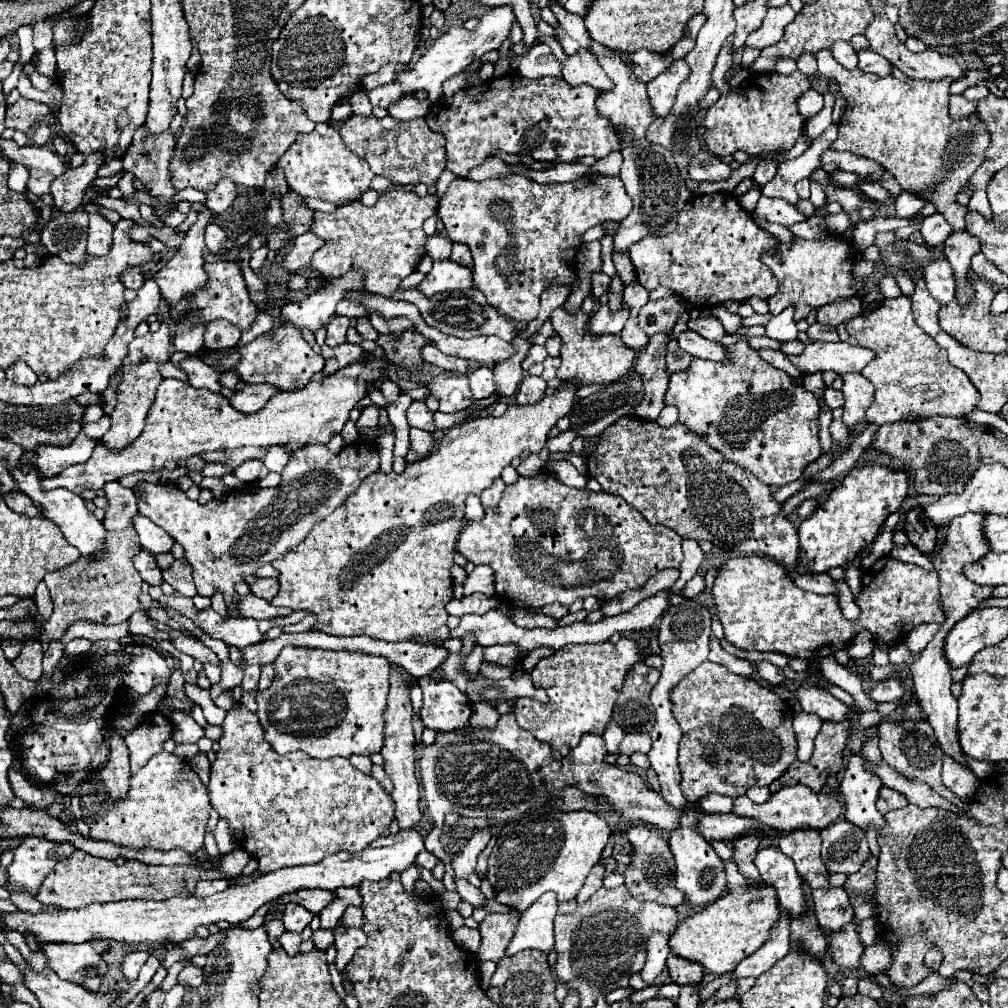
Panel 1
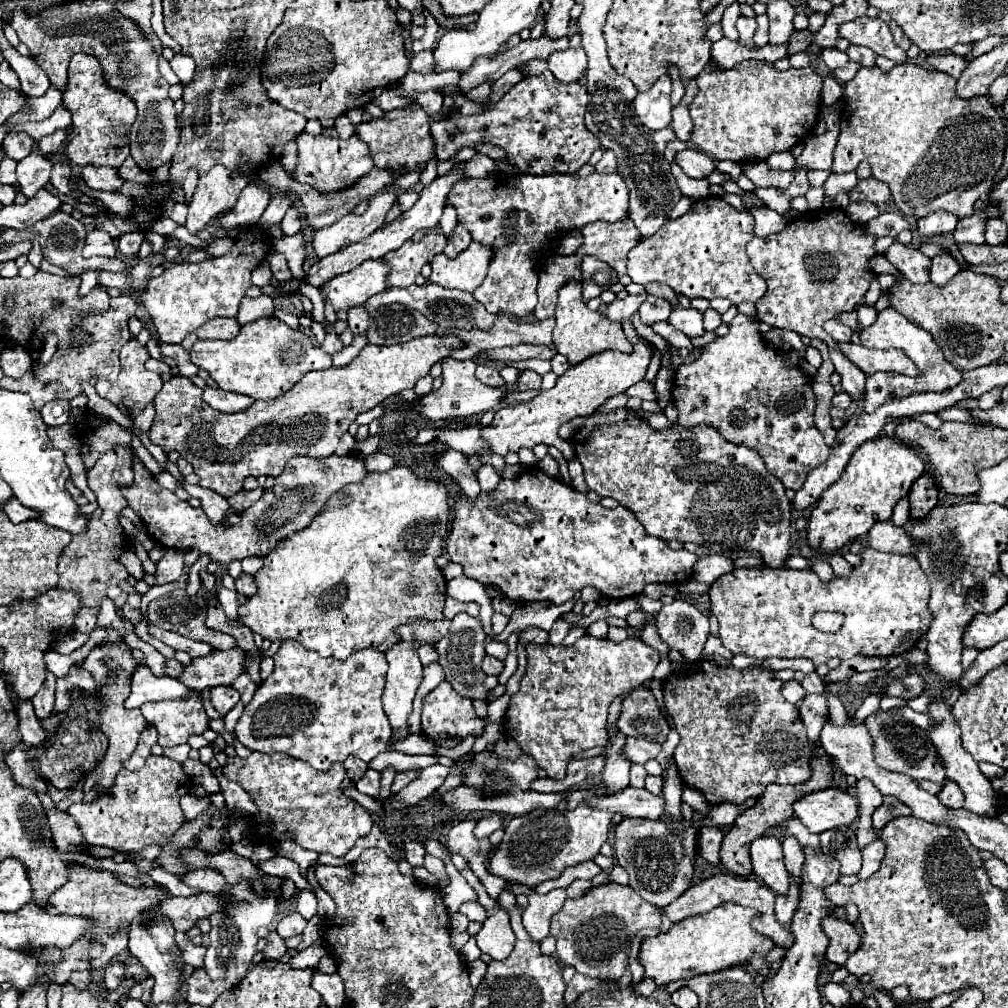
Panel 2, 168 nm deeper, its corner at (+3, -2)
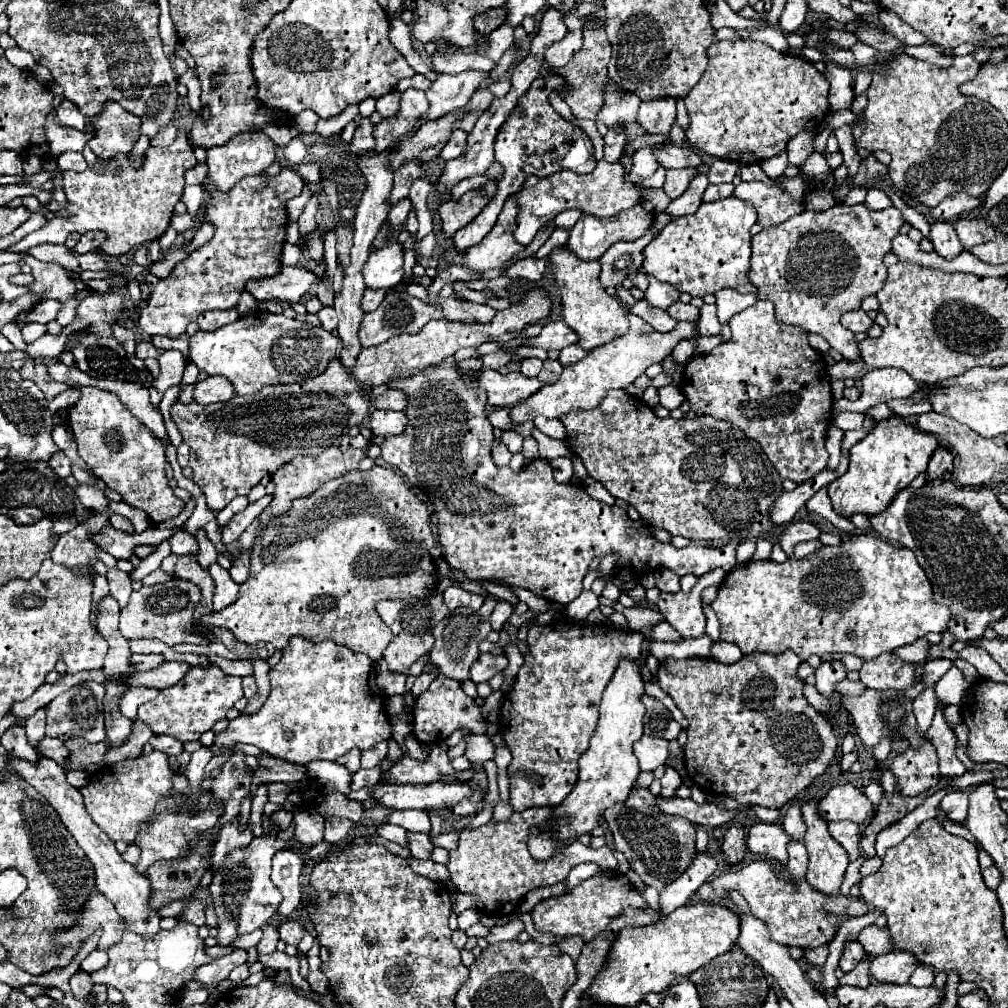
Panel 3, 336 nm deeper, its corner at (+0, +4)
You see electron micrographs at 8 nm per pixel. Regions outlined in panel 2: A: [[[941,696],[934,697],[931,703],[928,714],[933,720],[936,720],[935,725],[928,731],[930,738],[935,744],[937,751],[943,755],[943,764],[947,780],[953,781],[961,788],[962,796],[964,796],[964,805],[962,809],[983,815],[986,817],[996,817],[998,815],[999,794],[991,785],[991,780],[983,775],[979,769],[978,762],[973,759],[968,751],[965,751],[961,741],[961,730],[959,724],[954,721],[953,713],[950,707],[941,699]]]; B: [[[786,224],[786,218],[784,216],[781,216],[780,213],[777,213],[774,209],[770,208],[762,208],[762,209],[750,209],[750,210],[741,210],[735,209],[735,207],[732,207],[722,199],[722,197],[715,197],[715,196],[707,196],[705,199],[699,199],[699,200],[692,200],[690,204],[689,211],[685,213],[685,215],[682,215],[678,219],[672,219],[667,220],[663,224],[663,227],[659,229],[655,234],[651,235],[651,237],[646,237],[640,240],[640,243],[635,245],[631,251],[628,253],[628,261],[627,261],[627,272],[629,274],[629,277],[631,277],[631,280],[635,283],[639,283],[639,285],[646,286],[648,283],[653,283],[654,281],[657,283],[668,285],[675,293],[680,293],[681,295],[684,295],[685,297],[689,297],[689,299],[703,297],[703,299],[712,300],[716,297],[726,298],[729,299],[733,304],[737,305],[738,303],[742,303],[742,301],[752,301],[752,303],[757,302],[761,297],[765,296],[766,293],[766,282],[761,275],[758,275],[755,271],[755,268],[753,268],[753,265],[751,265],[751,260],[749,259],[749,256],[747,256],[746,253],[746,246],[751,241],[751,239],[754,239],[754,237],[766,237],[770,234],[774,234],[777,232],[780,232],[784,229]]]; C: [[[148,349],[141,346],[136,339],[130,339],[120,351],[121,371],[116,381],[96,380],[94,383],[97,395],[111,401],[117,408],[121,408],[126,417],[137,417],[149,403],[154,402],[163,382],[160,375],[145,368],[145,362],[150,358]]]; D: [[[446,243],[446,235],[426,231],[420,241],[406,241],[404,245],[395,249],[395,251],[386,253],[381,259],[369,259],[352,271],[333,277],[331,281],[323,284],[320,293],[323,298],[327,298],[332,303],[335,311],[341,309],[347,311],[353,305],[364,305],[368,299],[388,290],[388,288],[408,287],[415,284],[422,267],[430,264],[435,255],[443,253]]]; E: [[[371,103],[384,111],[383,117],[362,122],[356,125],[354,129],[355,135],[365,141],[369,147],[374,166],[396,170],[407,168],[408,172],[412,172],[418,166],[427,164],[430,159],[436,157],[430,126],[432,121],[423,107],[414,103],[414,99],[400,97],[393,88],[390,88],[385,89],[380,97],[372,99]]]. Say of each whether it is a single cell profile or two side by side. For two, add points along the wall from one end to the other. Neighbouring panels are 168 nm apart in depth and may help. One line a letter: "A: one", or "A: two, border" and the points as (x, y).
A: one
B: two, border (750, 210), (753, 218), (753, 233), (756, 236)
C: one
D: two, border (384, 258), (390, 269), (386, 276), (388, 287)
E: two, border (413, 103), (411, 102), (405, 106), (384, 112)

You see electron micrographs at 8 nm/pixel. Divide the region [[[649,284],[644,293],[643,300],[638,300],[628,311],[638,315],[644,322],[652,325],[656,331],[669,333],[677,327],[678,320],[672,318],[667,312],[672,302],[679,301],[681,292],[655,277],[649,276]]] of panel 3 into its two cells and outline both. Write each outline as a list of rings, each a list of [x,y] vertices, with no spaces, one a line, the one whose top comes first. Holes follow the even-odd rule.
[[[649,276],[648,281],[648,288],[643,298],[643,301],[645,301],[647,305],[668,310],[672,302],[679,301],[681,292],[678,291],[676,287],[673,287],[673,285],[670,285],[670,283],[658,281],[658,279],[651,276]]]
[[[638,300],[633,306],[628,307],[628,311],[633,315],[638,315],[644,319],[644,322],[652,325],[656,331],[661,333],[669,333],[677,327],[678,320],[672,318],[667,310],[651,307],[643,300]]]

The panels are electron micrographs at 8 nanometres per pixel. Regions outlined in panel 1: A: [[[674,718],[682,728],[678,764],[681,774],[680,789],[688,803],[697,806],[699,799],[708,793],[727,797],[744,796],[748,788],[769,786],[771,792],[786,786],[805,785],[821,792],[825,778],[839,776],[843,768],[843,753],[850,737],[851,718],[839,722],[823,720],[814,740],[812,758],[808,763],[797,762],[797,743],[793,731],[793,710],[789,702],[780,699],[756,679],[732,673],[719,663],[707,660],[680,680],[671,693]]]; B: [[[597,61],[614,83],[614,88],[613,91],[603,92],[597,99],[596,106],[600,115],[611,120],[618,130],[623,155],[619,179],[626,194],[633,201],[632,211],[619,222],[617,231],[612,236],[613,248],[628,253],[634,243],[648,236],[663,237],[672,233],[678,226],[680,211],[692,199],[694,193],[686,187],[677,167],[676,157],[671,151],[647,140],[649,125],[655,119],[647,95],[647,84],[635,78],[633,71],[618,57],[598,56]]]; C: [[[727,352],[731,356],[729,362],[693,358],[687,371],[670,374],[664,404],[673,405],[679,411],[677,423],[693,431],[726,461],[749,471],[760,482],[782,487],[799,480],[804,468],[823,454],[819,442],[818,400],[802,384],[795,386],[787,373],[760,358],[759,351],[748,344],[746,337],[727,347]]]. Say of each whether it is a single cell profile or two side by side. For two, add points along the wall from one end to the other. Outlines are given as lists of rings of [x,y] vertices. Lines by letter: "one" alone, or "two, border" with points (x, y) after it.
A: two, border (796, 761), (794, 760), (769, 786)
B: one
C: one

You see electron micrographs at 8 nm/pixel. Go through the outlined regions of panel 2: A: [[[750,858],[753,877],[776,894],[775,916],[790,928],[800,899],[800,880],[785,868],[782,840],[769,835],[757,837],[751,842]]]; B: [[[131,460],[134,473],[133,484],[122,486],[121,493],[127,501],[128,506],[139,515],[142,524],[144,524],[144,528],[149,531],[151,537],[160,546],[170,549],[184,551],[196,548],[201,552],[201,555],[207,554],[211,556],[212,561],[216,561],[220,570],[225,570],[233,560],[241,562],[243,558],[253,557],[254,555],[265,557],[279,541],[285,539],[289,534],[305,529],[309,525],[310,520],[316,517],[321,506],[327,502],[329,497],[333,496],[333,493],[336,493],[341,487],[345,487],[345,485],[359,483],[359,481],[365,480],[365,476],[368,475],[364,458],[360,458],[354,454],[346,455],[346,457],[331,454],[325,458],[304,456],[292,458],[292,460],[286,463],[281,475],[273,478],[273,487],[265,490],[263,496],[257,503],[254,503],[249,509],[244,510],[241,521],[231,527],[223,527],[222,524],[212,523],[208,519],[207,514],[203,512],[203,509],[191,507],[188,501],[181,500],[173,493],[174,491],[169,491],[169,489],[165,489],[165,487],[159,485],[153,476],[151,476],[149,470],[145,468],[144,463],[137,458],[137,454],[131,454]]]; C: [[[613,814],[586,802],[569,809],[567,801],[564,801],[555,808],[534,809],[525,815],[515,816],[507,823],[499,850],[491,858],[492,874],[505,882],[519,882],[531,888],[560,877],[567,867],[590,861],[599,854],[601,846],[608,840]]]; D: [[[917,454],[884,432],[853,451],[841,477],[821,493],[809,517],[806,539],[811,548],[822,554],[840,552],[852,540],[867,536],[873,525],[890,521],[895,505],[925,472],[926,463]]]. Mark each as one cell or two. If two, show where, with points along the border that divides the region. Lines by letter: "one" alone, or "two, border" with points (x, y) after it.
A: two, border (789, 873), (787, 892), (776, 894)
B: one
C: one
D: one

